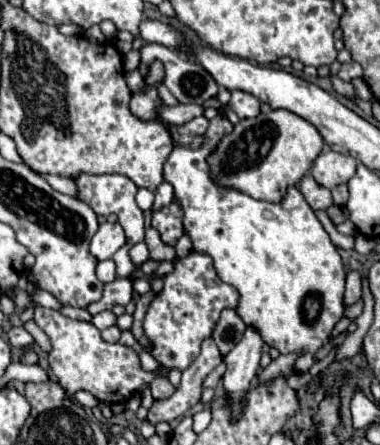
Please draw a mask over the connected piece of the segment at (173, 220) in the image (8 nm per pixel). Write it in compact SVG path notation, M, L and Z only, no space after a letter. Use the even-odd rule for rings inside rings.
M173 200L169 206L163 206L161 210L153 212L153 228L161 232L163 242L175 246L179 236L183 234L183 208L177 200Z

